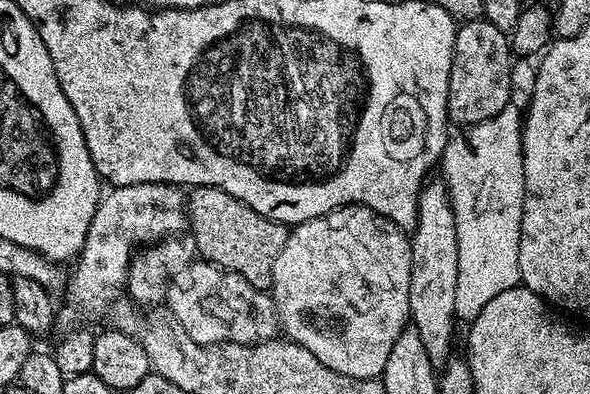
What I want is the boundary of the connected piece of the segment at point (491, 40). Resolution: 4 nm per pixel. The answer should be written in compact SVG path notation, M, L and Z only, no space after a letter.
M474 20L458 25L453 35L453 59L445 96L448 121L453 124L458 122L458 127L464 128L491 120L491 116L503 112L503 108L511 102L509 93L513 90L513 82L509 77L513 74L512 61L514 62L511 57L510 39L495 24L486 20Z

